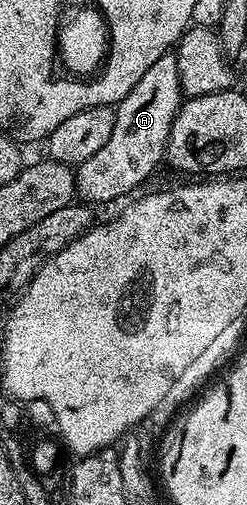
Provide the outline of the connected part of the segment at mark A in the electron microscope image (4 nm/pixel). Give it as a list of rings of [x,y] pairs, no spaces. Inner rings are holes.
[[[169,51],[156,58],[154,65],[144,73],[144,78],[140,78],[140,82],[136,82],[136,86],[132,86],[129,94],[114,108],[116,126],[112,126],[112,138],[108,138],[103,148],[92,154],[88,162],[77,165],[74,173],[77,199],[99,206],[137,193],[137,188],[157,170],[158,163],[163,163],[168,134],[183,99],[176,58],[174,52]]]

